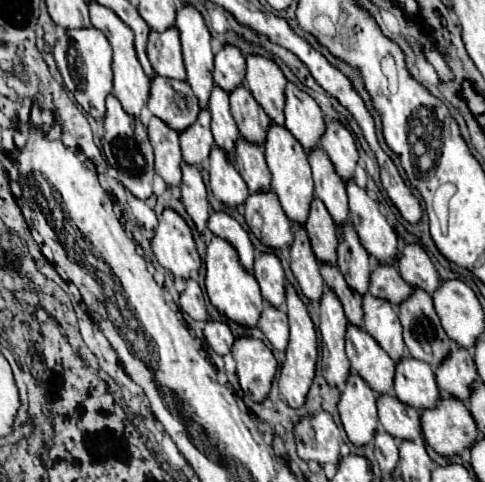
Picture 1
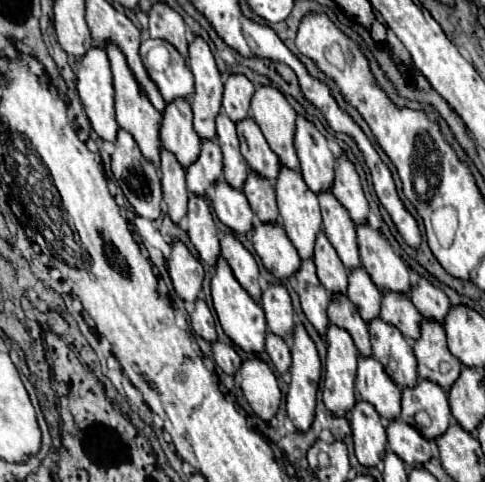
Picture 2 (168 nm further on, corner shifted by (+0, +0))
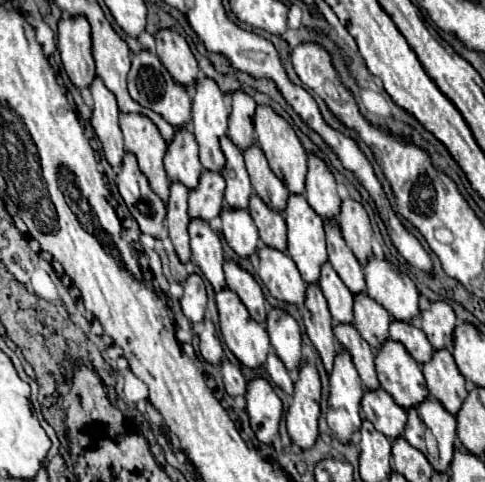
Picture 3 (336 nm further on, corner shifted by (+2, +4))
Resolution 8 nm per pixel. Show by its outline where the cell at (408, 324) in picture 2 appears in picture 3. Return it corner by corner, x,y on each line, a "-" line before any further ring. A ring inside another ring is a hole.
393,321
389,327
389,333
391,333
391,339
399,341
417,363
423,365
433,357
433,347
419,327
407,325
403,321

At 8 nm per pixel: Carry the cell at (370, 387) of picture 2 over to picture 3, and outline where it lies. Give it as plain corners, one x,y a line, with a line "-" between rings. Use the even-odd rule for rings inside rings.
383,389
365,393
363,415
367,421
373,423
373,427
379,433
383,433
389,439
397,439
405,431
407,413
397,403
393,403
391,395

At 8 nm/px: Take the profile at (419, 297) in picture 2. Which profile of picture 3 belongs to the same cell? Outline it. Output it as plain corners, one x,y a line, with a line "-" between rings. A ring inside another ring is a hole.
431,303
429,311
421,311
419,325
435,351
453,349
453,327
457,325
457,319
447,303

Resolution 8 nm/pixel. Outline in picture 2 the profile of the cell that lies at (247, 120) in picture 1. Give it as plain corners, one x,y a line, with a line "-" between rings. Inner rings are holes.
247,117
237,123
237,137
241,141
241,155
245,157
249,169
275,181
279,175
279,159
271,151
267,139
259,131
259,125

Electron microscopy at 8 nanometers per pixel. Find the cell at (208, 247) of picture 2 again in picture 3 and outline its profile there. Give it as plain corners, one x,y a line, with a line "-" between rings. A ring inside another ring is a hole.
191,219
189,237
191,237
193,261
199,265
201,273
209,279
215,291
225,289
225,275
223,275
225,257
221,249
221,239
213,233
209,223
201,219

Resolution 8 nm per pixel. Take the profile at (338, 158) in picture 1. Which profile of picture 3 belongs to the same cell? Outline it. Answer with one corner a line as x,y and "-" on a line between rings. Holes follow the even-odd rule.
345,199
337,221
339,221
347,247
355,253
357,261
361,265
365,265
365,259
369,259
369,255
373,255
373,251
371,251
373,231
371,231
371,223
369,223
365,209
361,207
361,203
357,203
353,199

